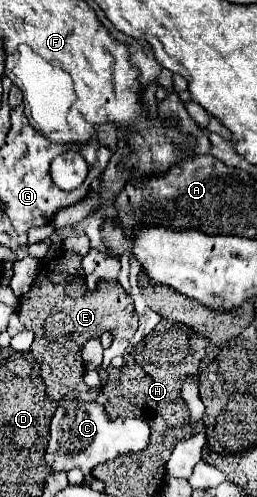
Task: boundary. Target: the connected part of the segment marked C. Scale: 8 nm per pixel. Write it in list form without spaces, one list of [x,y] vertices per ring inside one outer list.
[[[64,398],[52,418],[50,424],[50,442],[46,450],[46,462],[52,470],[72,470],[80,468],[90,472],[96,464],[112,460],[120,454],[140,452],[148,446],[150,426],[144,420],[136,418],[116,418],[110,420],[104,412],[104,406],[98,402],[84,402],[80,398]]]

